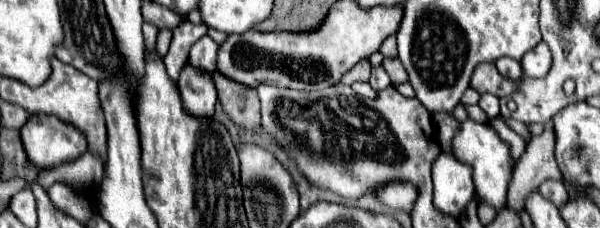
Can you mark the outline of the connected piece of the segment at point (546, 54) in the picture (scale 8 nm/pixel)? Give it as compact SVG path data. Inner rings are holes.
M540 41L534 49L530 49L522 57L520 63L522 63L526 77L544 77L548 73L548 69L552 67L552 53L550 53L548 45L544 45L544 41Z

